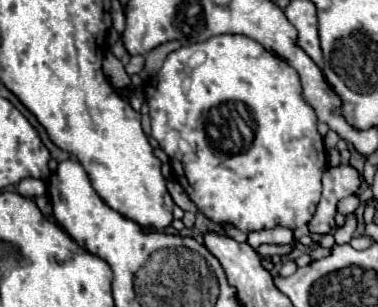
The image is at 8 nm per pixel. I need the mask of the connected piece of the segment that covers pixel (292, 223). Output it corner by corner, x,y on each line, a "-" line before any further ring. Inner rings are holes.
222,34
222,36
212,36
210,40
190,44
190,46
182,46
182,48
170,52
168,58
164,60
164,66
158,72
156,80
158,80
158,84
146,88
146,102
150,106
150,120
152,120
150,122
150,136
154,140
158,140
162,150
168,154
178,182
182,184
186,194
192,198
192,202
198,206
198,210
204,216
208,216
216,224
232,222
242,232
264,230
264,228
274,228
274,226
288,226
288,228
294,230
294,228
310,222
310,218
316,212
316,206
320,202
320,194
322,194
320,178
322,178
324,170
328,168
328,162
326,162
326,148
324,148
322,136
316,130
316,114
302,100
302,86
300,86
300,80
298,80
298,74
294,72
294,68
290,68
280,56
262,48
256,40
250,40
246,36
-
198,52
204,52
206,58
204,58
204,62
194,66
192,60
194,60
194,54
198,54
-
208,112
210,112
210,138
208,138
208,130
206,130

